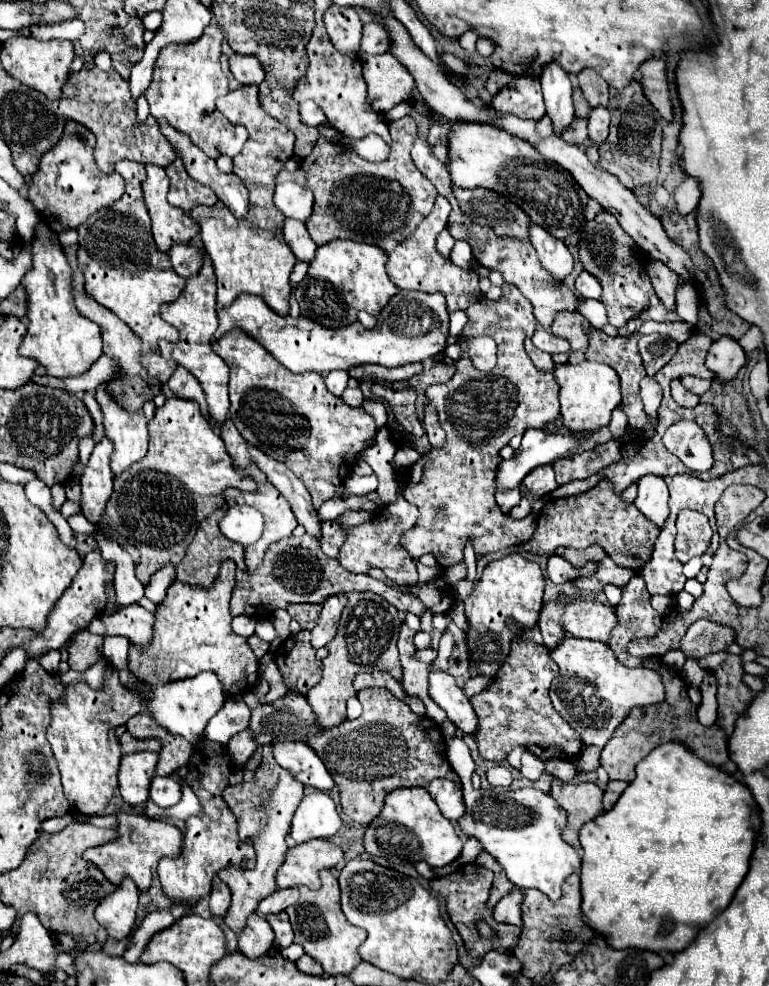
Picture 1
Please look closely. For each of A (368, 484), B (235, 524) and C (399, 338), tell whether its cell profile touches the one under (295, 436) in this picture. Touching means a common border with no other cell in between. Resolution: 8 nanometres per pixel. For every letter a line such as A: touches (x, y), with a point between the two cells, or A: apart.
A: touches (342, 482)
B: apart
C: touches (269, 352)

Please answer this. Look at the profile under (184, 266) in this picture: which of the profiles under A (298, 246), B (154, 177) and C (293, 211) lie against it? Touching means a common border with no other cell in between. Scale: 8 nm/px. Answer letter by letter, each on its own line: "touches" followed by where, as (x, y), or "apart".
A: apart
B: touches (179, 243)
C: apart

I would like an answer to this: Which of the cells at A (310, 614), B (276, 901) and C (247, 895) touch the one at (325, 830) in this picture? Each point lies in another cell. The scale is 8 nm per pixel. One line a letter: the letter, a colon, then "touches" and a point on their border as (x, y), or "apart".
A: apart
B: apart
C: touches (294, 812)

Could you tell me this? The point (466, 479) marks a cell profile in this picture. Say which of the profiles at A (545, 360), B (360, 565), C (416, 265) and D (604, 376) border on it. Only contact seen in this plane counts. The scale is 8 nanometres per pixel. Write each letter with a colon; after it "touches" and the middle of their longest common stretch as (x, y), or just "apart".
A: touches (532, 360)
B: touches (410, 528)
C: touches (473, 303)
D: touches (558, 392)

